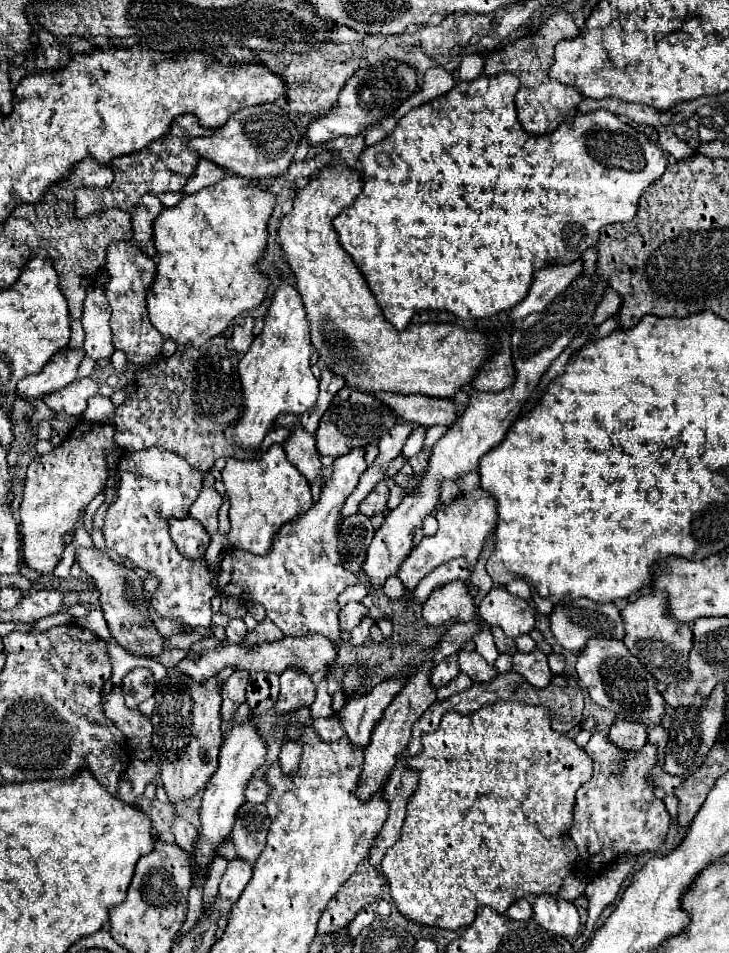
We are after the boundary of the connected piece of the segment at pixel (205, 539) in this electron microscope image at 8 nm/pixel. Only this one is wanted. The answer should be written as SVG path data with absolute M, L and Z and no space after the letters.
M187 516L183 520L169 520L169 530L181 556L189 560L203 558L209 546L209 534L199 526L199 522L195 522L195 518Z

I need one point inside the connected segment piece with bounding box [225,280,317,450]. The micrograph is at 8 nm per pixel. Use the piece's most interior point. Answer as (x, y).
(276, 377)

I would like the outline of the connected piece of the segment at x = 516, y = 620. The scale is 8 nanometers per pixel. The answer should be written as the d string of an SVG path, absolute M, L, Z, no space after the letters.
M493 588L479 602L477 612L489 626L501 626L509 638L529 634L535 626L531 606L525 600L509 594L505 588Z

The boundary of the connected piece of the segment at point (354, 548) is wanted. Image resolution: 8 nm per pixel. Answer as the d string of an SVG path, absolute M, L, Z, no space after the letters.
M353 514L341 522L339 528L339 558L343 558L343 566L357 574L365 562L365 552L371 544L375 528L371 520L363 514Z

